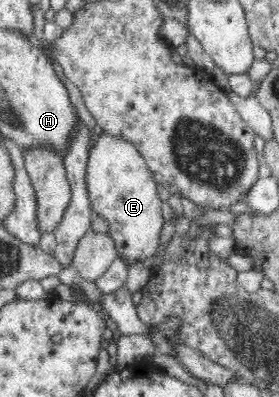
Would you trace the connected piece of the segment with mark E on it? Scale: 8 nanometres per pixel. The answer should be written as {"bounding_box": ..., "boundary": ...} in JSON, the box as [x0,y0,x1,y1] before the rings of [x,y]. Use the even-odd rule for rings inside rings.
{"bounding_box":[86,131,164,265],"boundary":[[[103,131],[89,150],[86,184],[94,215],[107,220],[108,235],[112,237],[118,257],[130,265],[152,258],[159,245],[160,230],[164,224],[156,186],[159,179],[146,166],[138,149],[124,137]]]}

